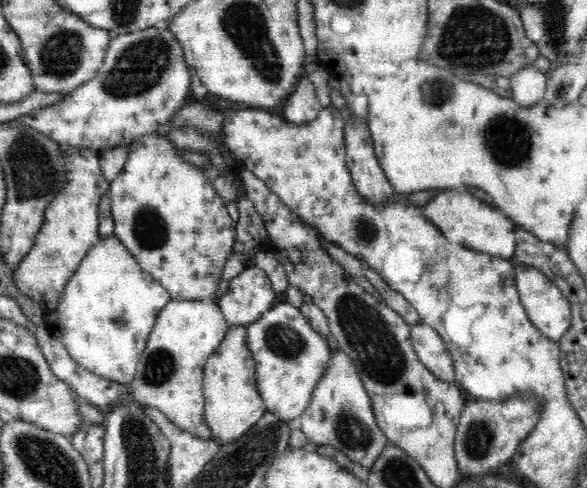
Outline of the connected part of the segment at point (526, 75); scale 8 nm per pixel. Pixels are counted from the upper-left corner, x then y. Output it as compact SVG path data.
M532 65L516 71L511 77L511 98L521 106L538 103L544 99L546 90L546 76Z

